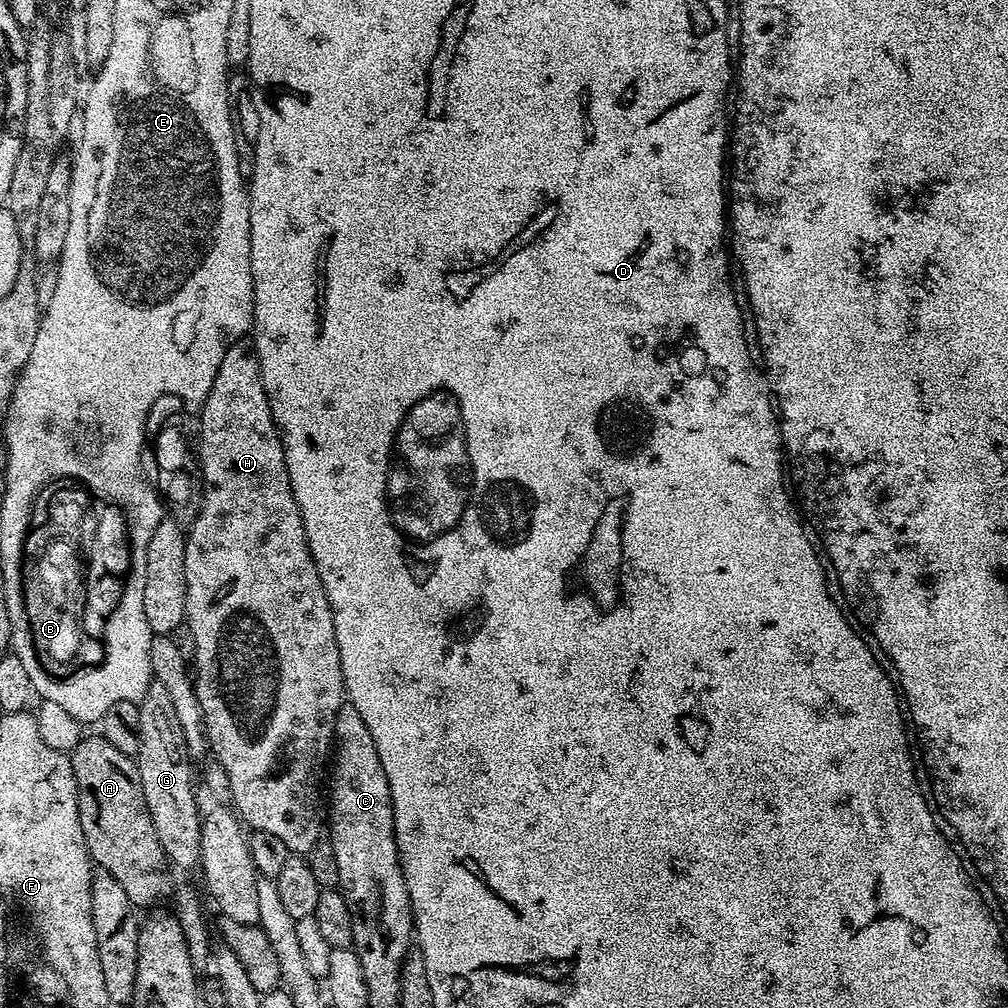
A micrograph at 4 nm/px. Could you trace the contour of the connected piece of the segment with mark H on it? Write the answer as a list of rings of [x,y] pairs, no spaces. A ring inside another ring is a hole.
[[[237,342],[229,346],[222,358],[222,366],[218,366],[218,374],[214,378],[214,386],[210,394],[203,397],[204,409],[198,415],[200,446],[200,464],[204,467],[204,501],[198,518],[187,529],[185,542],[186,572],[186,629],[196,643],[196,668],[194,664],[194,683],[198,702],[201,704],[203,729],[207,732],[207,741],[215,763],[226,770],[226,778],[230,778],[232,791],[231,803],[238,813],[239,819],[249,829],[266,834],[274,834],[282,842],[286,842],[289,853],[308,854],[308,851],[320,840],[320,831],[325,831],[326,816],[320,813],[320,783],[326,780],[326,765],[334,748],[336,735],[336,715],[346,702],[344,679],[342,678],[342,662],[338,654],[338,642],[334,634],[334,618],[332,607],[326,598],[326,590],[322,586],[322,578],[316,569],[314,558],[308,549],[306,530],[302,522],[302,514],[298,502],[292,493],[288,468],[284,464],[284,442],[277,429],[268,395],[260,377],[260,362],[256,359],[253,345],[248,342]]]

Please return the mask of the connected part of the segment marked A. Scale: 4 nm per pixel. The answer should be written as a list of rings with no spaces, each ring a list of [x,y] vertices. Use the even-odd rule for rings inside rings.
[[[99,734],[85,735],[80,745],[72,749],[70,759],[76,779],[78,814],[93,865],[101,872],[108,872],[110,878],[116,879],[118,886],[126,890],[126,898],[130,898],[137,909],[143,910],[151,904],[160,904],[167,896],[169,899],[174,892],[173,873],[162,850],[162,842],[158,842],[158,834],[154,834],[154,822],[150,822],[150,810],[146,806],[146,794],[142,794],[142,782],[135,759],[110,746],[110,742],[106,742],[106,738]]]

